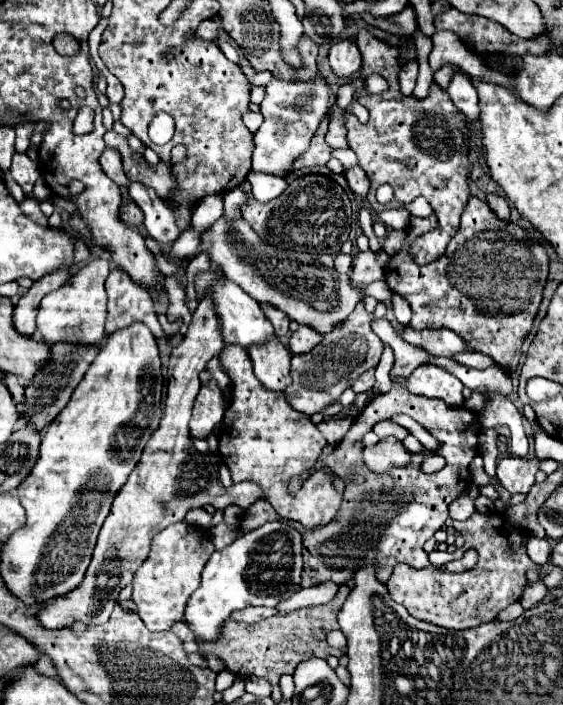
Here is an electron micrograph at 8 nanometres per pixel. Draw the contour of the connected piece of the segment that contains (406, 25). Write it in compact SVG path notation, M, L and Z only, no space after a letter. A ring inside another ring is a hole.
M407 5L403 11L389 15L389 17L375 17L371 13L363 13L363 19L365 19L365 23L381 27L381 29L395 33L395 35L413 35L419 29L417 27L417 13L415 13L413 5Z

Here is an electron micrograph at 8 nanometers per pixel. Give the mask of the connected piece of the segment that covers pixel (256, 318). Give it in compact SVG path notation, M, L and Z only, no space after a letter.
M209 269L205 273L199 273L195 279L195 287L199 297L203 297L205 291L209 291L213 287L213 301L215 301L215 311L219 315L219 319L223 321L223 335L225 335L225 345L229 343L239 343L243 347L251 347L251 345L265 345L269 339L275 337L275 329L271 325L271 321L267 321L265 313L261 311L261 305L249 297L239 285L235 285L233 281L225 281L219 283L215 277L215 271Z

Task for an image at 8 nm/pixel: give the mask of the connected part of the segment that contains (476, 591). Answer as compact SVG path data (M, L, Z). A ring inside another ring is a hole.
M477 511L467 521L453 521L453 527L463 535L465 551L477 549L477 553L479 553L479 561L473 569L469 569L467 573L461 573L461 575L439 575L435 569L411 569L409 565L401 563L401 565L395 565L395 569L387 581L387 589L393 597L393 601L401 603L419 621L427 621L427 623L433 623L433 625L445 627L445 629L469 629L469 627L477 627L487 621L495 621L499 611L503 611L511 603L517 603L523 597L523 591L527 587L527 571L535 569L537 573L541 573L541 567L535 565L527 555L529 533L511 525L497 511L495 513Z

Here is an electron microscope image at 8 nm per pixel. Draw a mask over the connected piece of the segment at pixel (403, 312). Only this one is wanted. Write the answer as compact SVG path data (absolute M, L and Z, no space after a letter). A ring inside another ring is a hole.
M393 295L393 311L395 311L395 317L397 317L397 321L404 326L408 326L412 317L411 307L409 307L409 303L407 303L407 299L403 299L401 295Z

